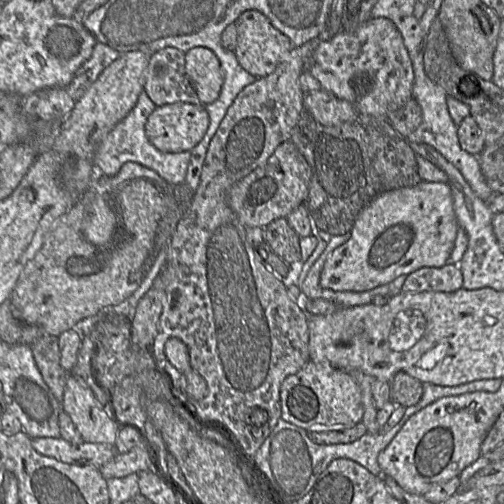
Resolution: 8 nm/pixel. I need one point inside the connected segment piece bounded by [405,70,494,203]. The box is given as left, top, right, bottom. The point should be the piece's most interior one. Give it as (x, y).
(437, 128)

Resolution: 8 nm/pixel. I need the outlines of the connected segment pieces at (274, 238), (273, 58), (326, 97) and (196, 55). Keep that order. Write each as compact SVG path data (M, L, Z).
M278 218L264 227L264 241L283 261L291 264L300 261L300 236L286 218Z
M246 10L234 22L237 28L236 58L248 73L262 78L272 73L295 47L290 39L277 30L270 20L258 10Z
M325 90L305 94L303 105L305 111L325 126L334 126L353 120L359 114L350 102L339 99Z
M202 46L188 50L185 54L185 71L201 104L211 104L219 97L223 71L212 50Z

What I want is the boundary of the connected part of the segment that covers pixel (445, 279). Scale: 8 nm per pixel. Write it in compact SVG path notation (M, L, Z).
M458 264L422 267L406 276L401 292L454 292L462 284L463 275Z

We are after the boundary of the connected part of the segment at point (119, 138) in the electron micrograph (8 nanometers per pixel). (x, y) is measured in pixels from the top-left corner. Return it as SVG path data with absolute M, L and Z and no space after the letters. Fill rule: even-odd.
M143 90L133 109L97 146L93 157L93 166L98 175L115 176L126 162L136 162L149 169L157 163L154 159L150 159L150 157L154 157L150 153L154 153L155 147L151 144L145 132L147 119L156 107Z

